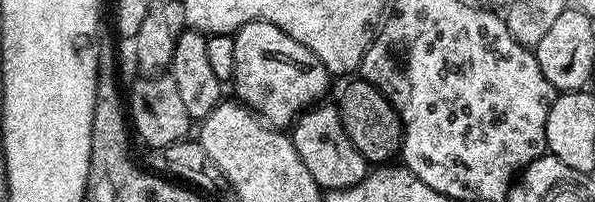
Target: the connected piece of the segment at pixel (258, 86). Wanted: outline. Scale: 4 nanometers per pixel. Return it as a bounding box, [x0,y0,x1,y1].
[231,20,331,130]

